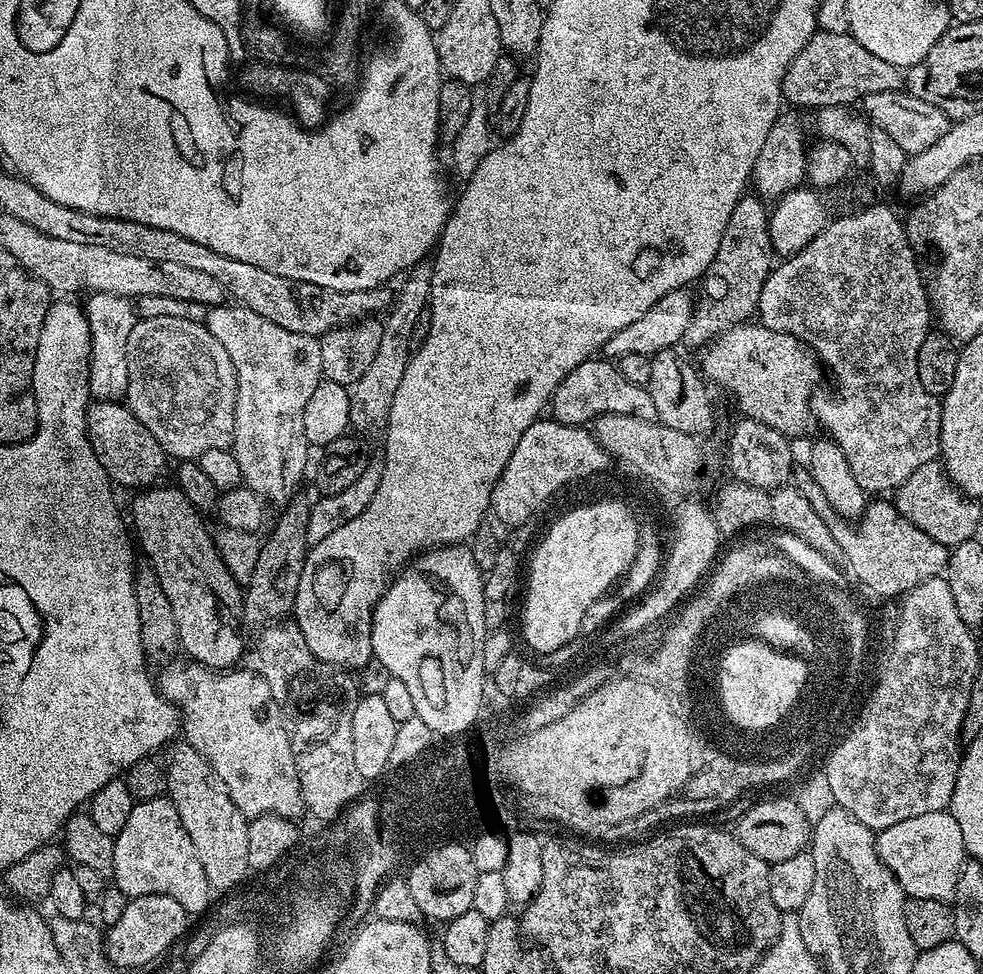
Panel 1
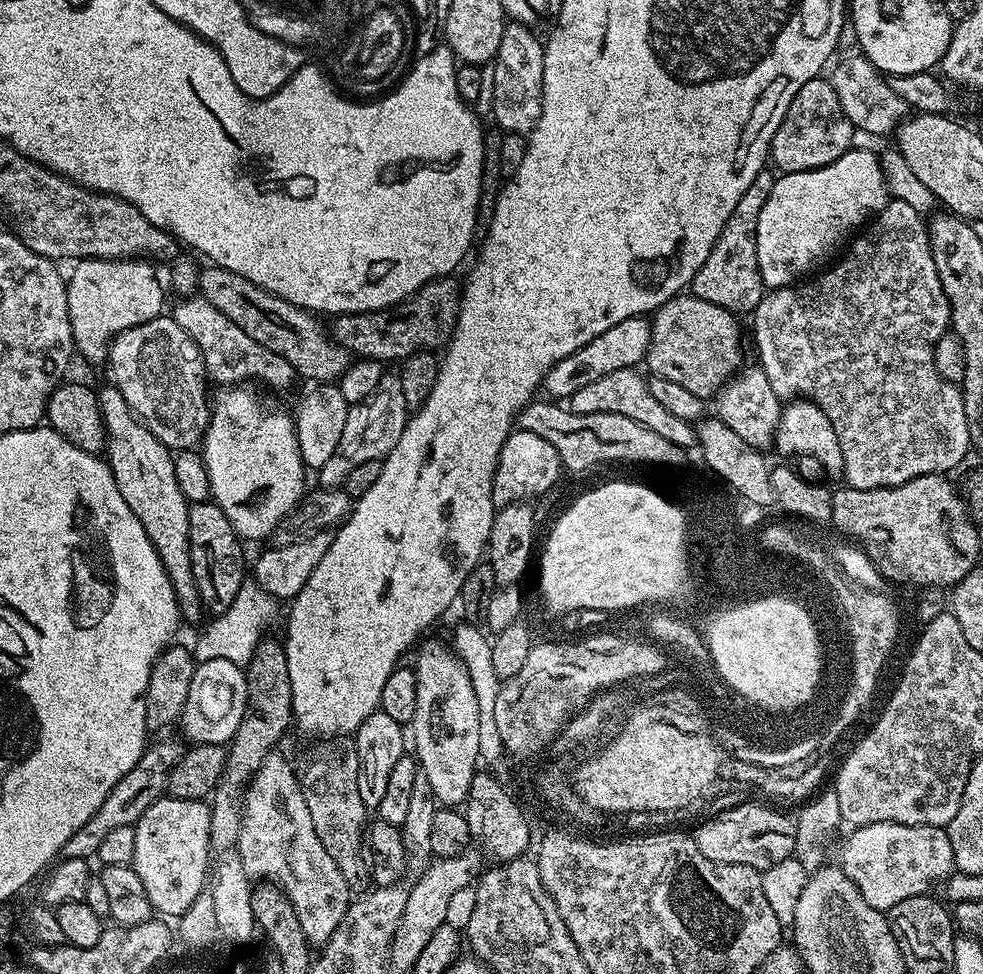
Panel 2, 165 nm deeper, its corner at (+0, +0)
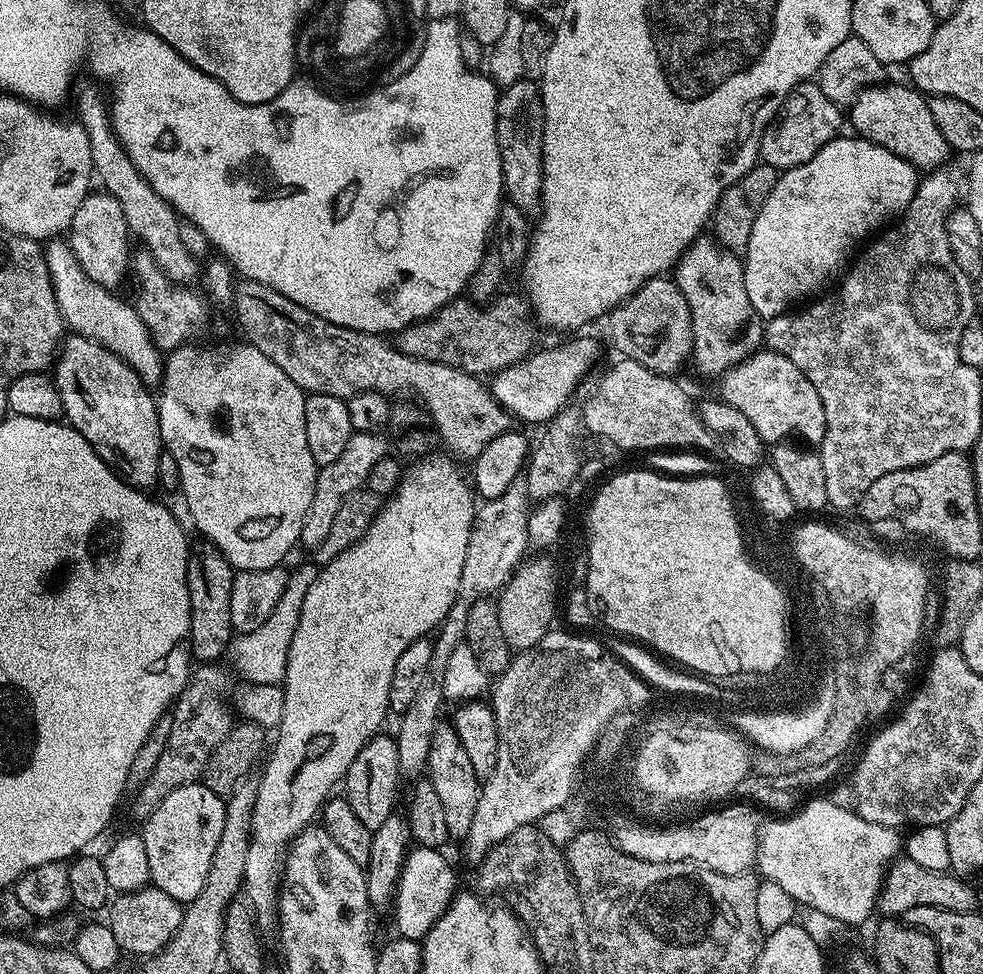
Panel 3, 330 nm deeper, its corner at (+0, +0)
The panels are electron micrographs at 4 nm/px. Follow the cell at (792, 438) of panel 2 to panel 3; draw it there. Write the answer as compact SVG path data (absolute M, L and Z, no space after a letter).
M761 350L735 368L729 368L719 384L719 399L740 408L763 441L784 442L789 438L799 438L809 445L819 446L824 440L826 410L822 398L818 398L818 390L810 386L810 378L806 378L790 358L771 350Z

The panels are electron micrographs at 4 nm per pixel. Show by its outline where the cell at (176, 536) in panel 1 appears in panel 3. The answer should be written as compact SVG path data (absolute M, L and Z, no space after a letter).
M69 335L54 361L54 383L64 407L62 416L133 488L152 490L160 479L160 423L153 393L118 354L85 336Z

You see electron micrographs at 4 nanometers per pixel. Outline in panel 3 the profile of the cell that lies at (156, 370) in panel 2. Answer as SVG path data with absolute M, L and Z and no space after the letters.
M56 238L44 248L44 261L52 279L52 289L56 292L56 301L64 315L64 323L75 335L85 336L118 354L142 378L150 390L155 389L164 379L166 356L158 347L135 307L123 304L115 291L103 288L94 278L82 270L78 258L72 252L71 243Z

